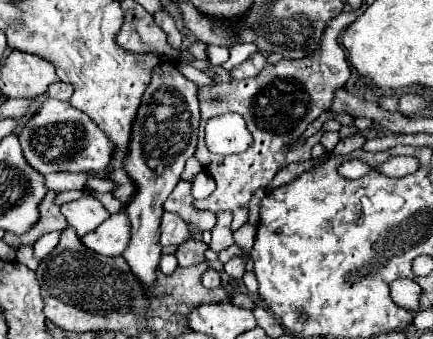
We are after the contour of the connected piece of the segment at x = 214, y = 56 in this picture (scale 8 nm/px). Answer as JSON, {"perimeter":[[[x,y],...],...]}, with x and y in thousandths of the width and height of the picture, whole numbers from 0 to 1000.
{"perimeter":[[[478,133],[478,180],[483,180],[483,192],[492,192],[492,198],[510,198],[524,174],[529,174],[529,139]]]}

